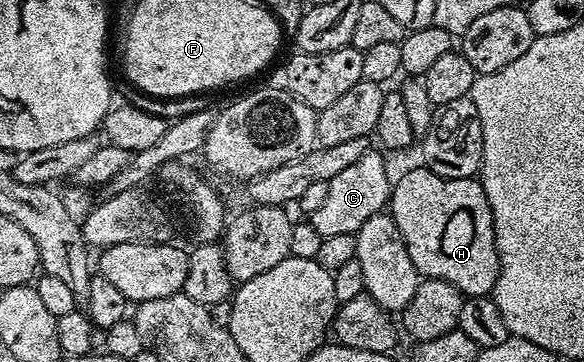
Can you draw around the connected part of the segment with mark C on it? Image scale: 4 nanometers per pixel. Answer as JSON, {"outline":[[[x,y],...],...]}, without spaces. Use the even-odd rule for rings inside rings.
{"outline":[[[370,150],[358,158],[346,170],[334,174],[334,178],[328,181],[326,198],[322,201],[322,206],[318,210],[310,213],[310,222],[314,230],[322,237],[330,234],[350,234],[356,235],[356,231],[362,226],[362,222],[374,218],[374,214],[385,211],[390,204],[390,193],[393,181],[388,180],[388,164],[376,153]]]}

